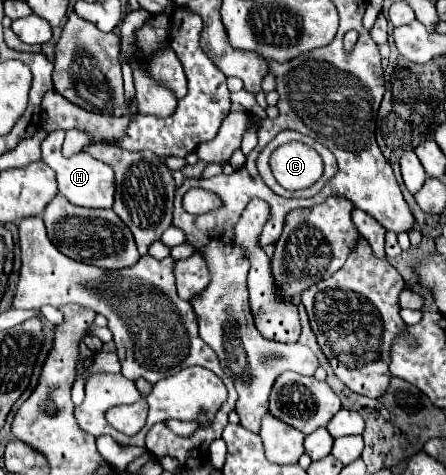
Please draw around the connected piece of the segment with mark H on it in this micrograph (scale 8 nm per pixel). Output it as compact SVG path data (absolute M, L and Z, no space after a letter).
M52 131L48 137L42 141L42 161L56 173L56 183L58 191L74 205L78 207L98 207L98 209L112 209L114 203L114 171L106 163L94 159L86 151L80 151L72 157L64 157L60 147L62 147L64 133L62 131Z

